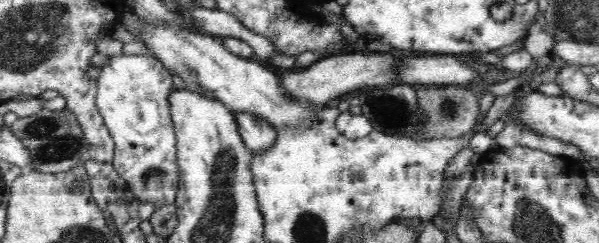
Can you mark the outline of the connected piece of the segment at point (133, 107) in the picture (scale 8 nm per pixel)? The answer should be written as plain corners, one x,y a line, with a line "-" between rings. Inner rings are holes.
152,55
112,56
110,62
102,68
97,82
96,106
104,119
104,125
114,139
114,156
112,165
118,175
125,180
130,190
140,202
160,206
172,204
179,189
179,166
176,152
176,133
173,130
170,101
168,98
174,90
172,76
164,70
164,65

